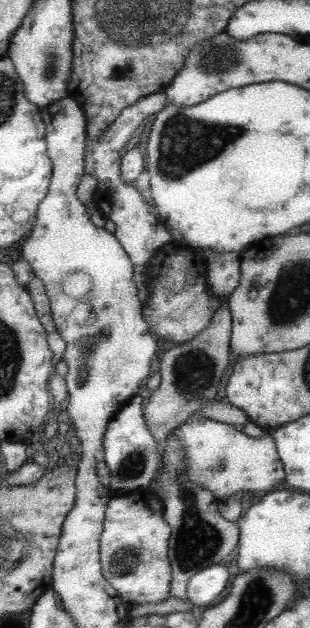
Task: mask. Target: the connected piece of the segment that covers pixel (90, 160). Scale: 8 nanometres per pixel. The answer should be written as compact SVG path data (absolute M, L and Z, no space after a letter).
M155 92L144 96L130 107L125 107L118 118L102 132L102 135L96 139L87 139L86 136L84 142L84 173L93 176L98 182L105 218L119 244L122 245L122 249L127 253L131 264L134 265L134 281L138 287L138 296L142 298L143 302L149 295L149 281L147 281L149 276L146 276L147 265L153 258L154 252L167 244L171 238L170 232L158 219L158 212L155 210L154 204L147 203L143 199L135 184L123 182L119 152L129 142L131 132L137 128L137 124L141 124L141 120L145 116L162 110L165 102L165 92Z

